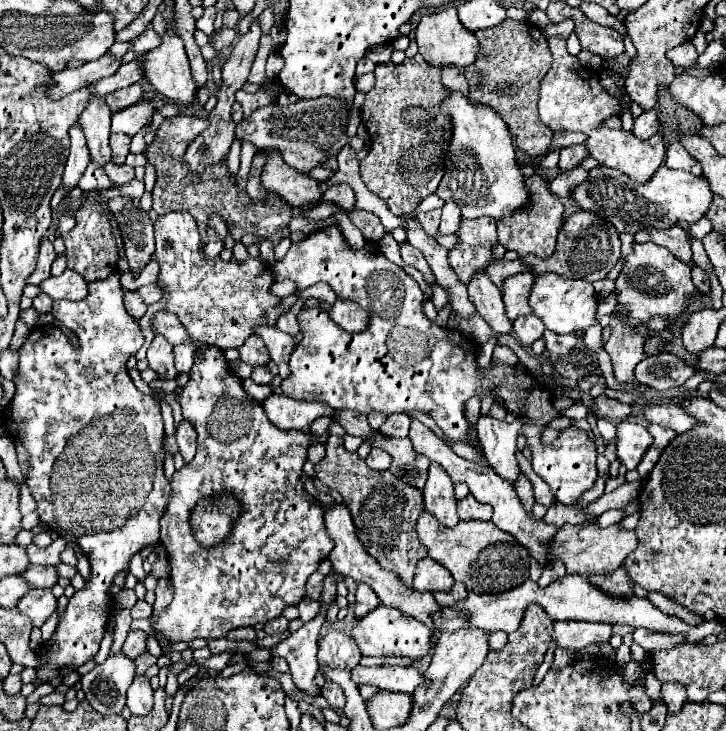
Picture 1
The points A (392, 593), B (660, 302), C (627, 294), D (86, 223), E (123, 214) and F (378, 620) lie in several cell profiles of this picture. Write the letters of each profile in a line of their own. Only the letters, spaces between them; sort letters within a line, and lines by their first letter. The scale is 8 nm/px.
A
B C
D
E
F

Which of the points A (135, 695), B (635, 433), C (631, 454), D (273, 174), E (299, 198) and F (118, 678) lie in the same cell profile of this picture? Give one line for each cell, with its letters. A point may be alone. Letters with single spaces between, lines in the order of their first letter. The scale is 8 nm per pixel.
A
B C
D E
F

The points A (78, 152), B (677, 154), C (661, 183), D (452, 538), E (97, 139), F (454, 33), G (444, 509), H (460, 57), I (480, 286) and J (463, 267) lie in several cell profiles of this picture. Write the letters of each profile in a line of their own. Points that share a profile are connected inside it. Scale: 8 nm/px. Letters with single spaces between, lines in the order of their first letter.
A
B
C
D
E
F H
G
I
J

